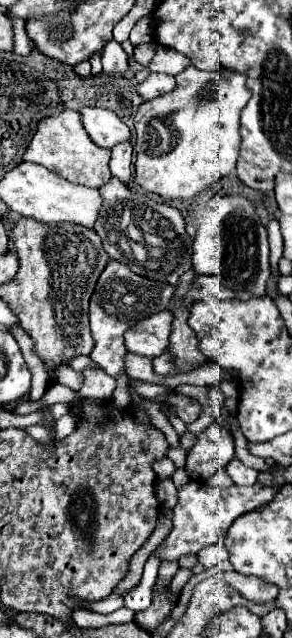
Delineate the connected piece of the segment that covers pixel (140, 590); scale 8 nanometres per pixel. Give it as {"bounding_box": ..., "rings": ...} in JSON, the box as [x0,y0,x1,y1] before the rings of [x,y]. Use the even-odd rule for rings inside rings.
{"bounding_box":[123,555,159,611],"rings":[[[149,555],[147,563],[145,563],[145,571],[143,571],[143,579],[141,583],[131,589],[131,593],[125,595],[125,603],[123,607],[131,609],[131,611],[141,611],[141,609],[147,609],[151,605],[151,593],[153,593],[153,585],[157,581],[157,571],[159,571],[159,563],[157,557]]]}

